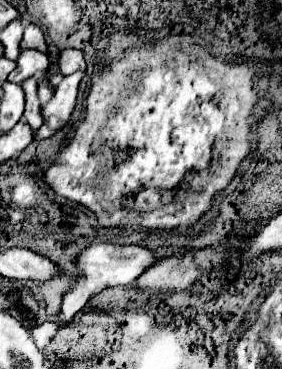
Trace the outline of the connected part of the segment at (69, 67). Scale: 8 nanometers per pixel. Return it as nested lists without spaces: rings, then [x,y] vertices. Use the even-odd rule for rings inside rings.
[[[63,50],[59,52],[59,72],[63,76],[73,74],[77,70],[85,70],[85,60],[79,50]]]

